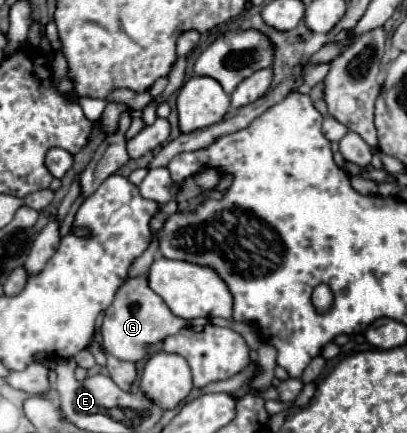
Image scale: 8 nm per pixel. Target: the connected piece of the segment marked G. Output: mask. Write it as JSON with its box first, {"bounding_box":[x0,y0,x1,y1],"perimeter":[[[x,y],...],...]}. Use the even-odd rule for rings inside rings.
{"bounding_box":[102,275,186,361],"perimeter":[[[138,275],[138,277],[128,277],[116,291],[114,301],[110,303],[110,307],[104,311],[104,321],[102,321],[102,347],[122,359],[122,361],[140,361],[146,357],[146,347],[164,341],[166,337],[170,337],[172,333],[178,333],[182,327],[186,327],[186,321],[176,317],[168,305],[164,303],[164,299],[160,295],[156,295],[150,287],[148,287],[148,277],[146,275]]]}

